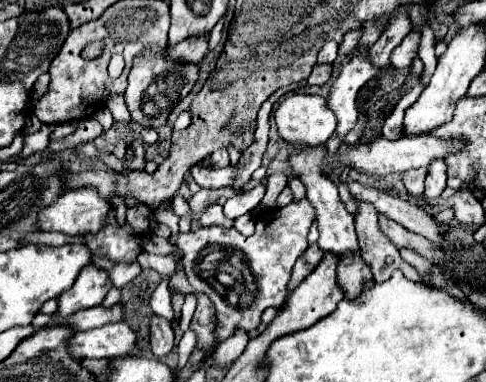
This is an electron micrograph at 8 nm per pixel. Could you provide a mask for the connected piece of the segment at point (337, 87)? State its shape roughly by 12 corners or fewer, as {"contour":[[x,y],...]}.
{"contour":[[365,55],[345,63],[331,83],[327,105],[337,135],[357,123],[357,93],[377,75]]}

